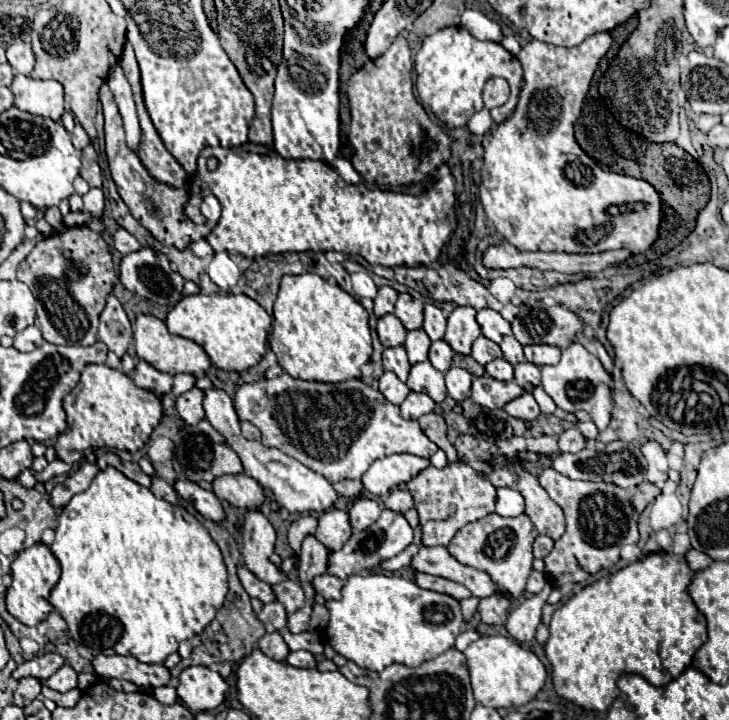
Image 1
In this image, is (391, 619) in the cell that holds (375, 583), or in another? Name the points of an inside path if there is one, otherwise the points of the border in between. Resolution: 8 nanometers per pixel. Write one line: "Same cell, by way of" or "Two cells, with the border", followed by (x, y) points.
Same cell, by way of (384, 600)

